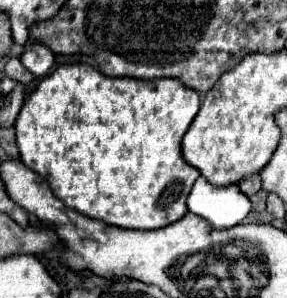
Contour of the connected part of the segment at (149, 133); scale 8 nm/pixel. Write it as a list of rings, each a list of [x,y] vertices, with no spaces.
[[[80,63],[80,65],[60,65],[56,71],[52,71],[50,75],[46,75],[38,87],[28,95],[28,99],[22,105],[22,111],[16,119],[16,141],[18,141],[18,149],[20,149],[20,157],[22,161],[32,167],[32,169],[40,169],[42,167],[42,177],[48,181],[52,193],[64,201],[68,207],[80,211],[86,217],[92,219],[100,219],[108,225],[116,225],[116,227],[128,227],[128,229],[160,229],[166,227],[178,219],[182,219],[186,215],[186,197],[194,185],[194,181],[200,177],[200,171],[192,165],[188,165],[182,157],[182,135],[186,133],[186,129],[190,127],[194,115],[198,113],[200,107],[200,95],[194,89],[188,89],[186,85],[180,85],[180,81],[176,79],[156,79],[156,81],[142,81],[142,79],[134,79],[134,77],[106,77],[100,71],[96,71],[94,67]]]

